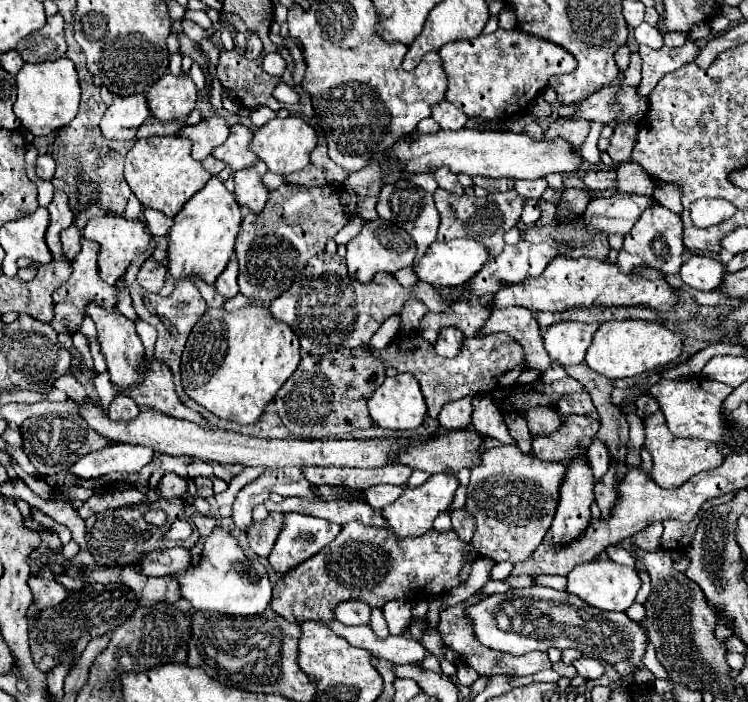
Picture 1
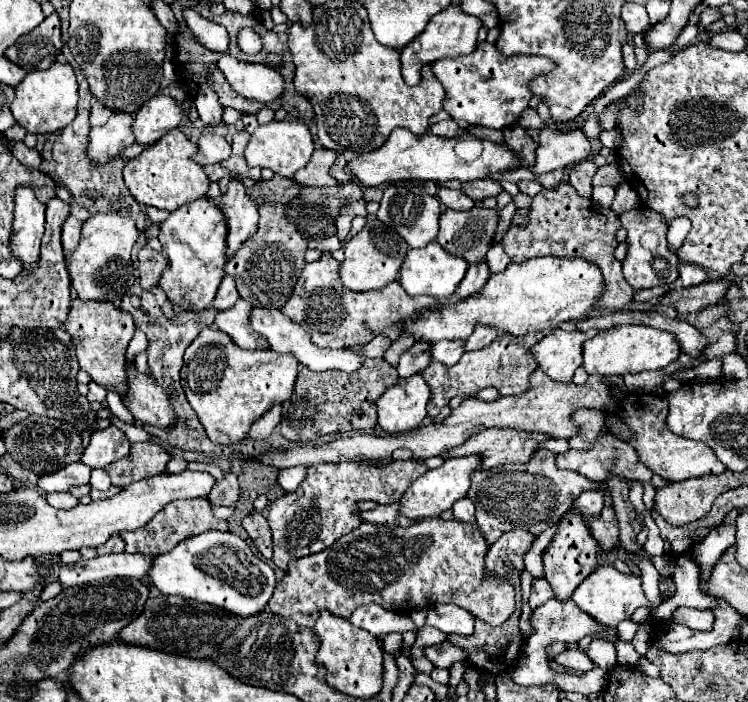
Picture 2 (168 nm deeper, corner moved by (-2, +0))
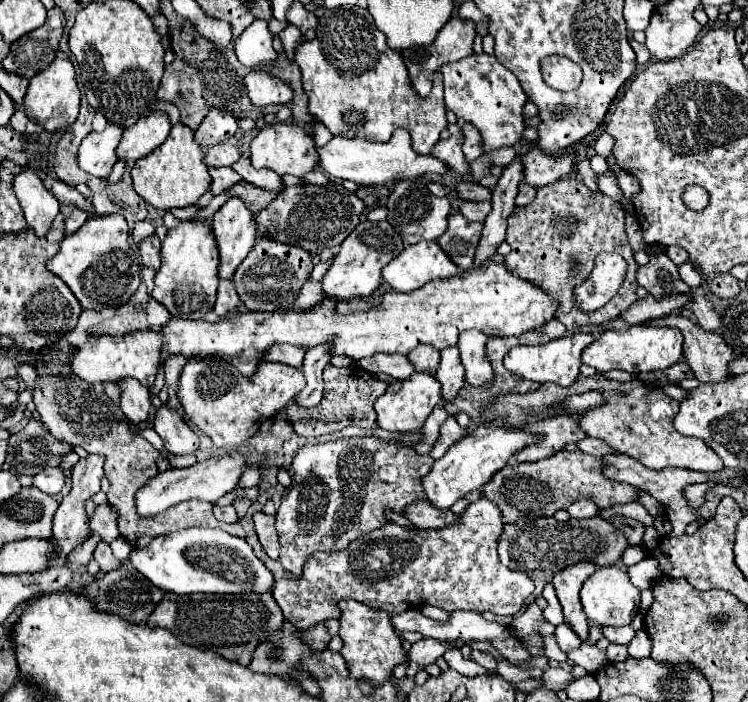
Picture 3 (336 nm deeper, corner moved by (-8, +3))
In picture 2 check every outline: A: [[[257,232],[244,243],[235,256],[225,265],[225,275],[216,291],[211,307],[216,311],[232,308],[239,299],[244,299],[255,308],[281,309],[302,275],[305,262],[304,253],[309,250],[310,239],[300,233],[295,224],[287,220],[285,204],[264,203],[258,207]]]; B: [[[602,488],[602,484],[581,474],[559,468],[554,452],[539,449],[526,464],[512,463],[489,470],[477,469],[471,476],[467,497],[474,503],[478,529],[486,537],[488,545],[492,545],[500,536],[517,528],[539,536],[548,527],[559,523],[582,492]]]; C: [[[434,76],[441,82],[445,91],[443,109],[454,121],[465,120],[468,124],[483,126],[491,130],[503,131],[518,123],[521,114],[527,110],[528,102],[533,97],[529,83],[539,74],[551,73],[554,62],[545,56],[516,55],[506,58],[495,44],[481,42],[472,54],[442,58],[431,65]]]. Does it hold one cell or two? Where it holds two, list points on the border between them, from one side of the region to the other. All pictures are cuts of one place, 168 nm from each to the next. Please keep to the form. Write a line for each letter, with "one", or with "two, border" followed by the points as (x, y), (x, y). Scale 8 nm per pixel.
A: two, border (225, 275), (227, 274), (235, 282), (240, 298)
B: one
C: one

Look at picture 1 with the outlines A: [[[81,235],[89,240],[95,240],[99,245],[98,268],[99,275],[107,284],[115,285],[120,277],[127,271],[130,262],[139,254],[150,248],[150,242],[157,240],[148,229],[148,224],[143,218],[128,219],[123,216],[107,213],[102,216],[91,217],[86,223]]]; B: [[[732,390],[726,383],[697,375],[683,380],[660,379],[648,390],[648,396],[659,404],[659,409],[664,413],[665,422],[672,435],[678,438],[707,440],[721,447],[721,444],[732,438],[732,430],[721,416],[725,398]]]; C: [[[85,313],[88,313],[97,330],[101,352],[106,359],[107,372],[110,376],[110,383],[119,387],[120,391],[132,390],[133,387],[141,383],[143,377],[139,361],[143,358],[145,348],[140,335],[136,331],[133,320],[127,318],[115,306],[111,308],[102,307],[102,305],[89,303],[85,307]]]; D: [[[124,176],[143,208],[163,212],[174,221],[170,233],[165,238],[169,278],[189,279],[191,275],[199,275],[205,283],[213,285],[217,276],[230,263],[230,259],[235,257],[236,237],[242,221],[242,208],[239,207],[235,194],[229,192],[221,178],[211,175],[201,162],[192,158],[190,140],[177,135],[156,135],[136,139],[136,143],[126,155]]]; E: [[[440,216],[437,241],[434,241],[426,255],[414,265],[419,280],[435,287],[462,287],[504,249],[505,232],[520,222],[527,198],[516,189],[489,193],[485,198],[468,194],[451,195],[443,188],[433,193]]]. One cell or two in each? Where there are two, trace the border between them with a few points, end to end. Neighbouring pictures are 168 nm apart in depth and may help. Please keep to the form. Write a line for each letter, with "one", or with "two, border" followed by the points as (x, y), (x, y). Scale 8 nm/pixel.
A: one
B: one
C: one
D: two, border (211, 175), (192, 197), (173, 218)
E: two, border (436, 241), (446, 241), (455, 238), (476, 239), (489, 251), (492, 257)

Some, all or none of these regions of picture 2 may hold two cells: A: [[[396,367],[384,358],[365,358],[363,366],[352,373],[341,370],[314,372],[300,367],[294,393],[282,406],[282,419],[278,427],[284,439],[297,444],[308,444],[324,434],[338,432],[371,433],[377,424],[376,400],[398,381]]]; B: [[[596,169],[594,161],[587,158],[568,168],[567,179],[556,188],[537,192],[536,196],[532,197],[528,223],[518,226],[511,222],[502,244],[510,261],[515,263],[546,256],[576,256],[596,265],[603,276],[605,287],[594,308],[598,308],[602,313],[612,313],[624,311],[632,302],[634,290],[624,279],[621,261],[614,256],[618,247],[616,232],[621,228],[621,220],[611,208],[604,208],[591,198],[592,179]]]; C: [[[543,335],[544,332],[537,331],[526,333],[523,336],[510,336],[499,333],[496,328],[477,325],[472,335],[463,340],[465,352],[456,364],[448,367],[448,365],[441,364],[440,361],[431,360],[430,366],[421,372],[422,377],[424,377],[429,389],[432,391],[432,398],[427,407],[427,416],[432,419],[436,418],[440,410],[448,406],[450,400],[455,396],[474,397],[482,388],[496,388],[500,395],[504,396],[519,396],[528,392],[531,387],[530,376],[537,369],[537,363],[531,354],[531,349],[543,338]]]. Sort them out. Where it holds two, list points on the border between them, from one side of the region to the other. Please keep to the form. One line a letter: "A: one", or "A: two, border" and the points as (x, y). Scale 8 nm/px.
A: one
B: two, border (567, 179), (583, 197), (590, 197)
C: two, border (498, 332), (488, 345), (479, 349), (465, 351)

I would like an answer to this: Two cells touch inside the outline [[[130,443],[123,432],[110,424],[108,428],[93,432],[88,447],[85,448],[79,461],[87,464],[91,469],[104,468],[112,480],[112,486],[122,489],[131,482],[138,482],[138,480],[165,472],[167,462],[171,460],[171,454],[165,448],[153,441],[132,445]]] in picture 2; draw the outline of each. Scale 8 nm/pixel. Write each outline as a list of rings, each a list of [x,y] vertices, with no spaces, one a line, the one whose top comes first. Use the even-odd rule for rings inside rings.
[[[110,424],[108,428],[93,432],[79,461],[91,469],[105,469],[111,462],[131,455],[130,443],[123,432]]]
[[[149,441],[131,445],[131,455],[116,462],[111,462],[105,471],[112,486],[126,488],[131,482],[149,478],[155,474],[163,474],[171,454],[160,444]]]

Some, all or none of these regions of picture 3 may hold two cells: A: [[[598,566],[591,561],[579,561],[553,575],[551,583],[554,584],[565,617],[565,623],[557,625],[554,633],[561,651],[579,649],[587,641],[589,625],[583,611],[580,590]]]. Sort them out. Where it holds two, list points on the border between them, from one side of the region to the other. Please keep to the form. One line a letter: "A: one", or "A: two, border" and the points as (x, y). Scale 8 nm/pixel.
A: two, border (566, 621), (573, 631), (583, 641)

